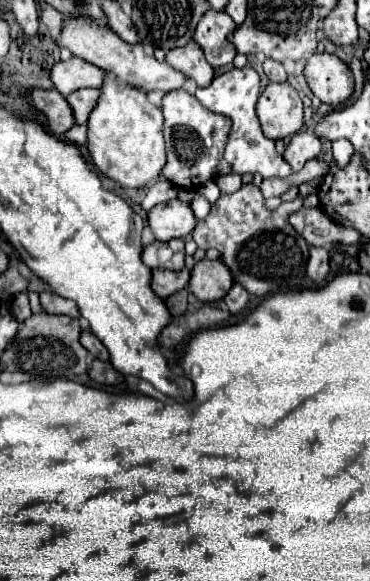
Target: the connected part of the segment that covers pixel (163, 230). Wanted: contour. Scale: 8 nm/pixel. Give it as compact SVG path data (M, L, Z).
M174 198L166 204L158 204L148 212L148 226L156 240L168 242L172 238L188 236L196 226L196 216L190 204Z

